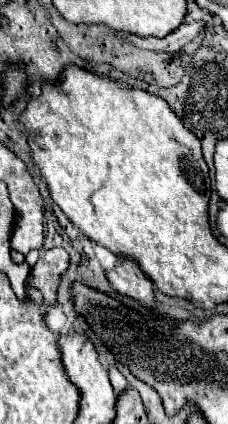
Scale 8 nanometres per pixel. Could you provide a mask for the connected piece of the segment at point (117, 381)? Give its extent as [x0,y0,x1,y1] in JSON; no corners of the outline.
[110,368,130,396]

